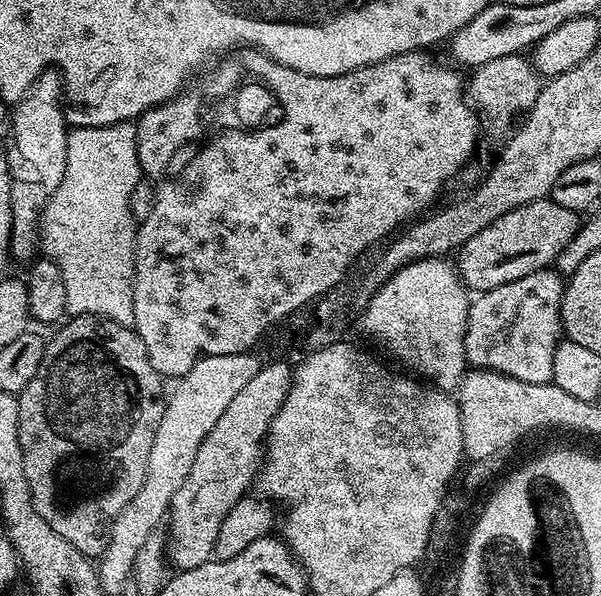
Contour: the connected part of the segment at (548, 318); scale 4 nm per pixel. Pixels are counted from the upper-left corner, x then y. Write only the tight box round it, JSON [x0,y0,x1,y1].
[465,267,565,384]

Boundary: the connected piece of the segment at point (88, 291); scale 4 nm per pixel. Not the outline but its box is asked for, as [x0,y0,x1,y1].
[38,124,142,325]

